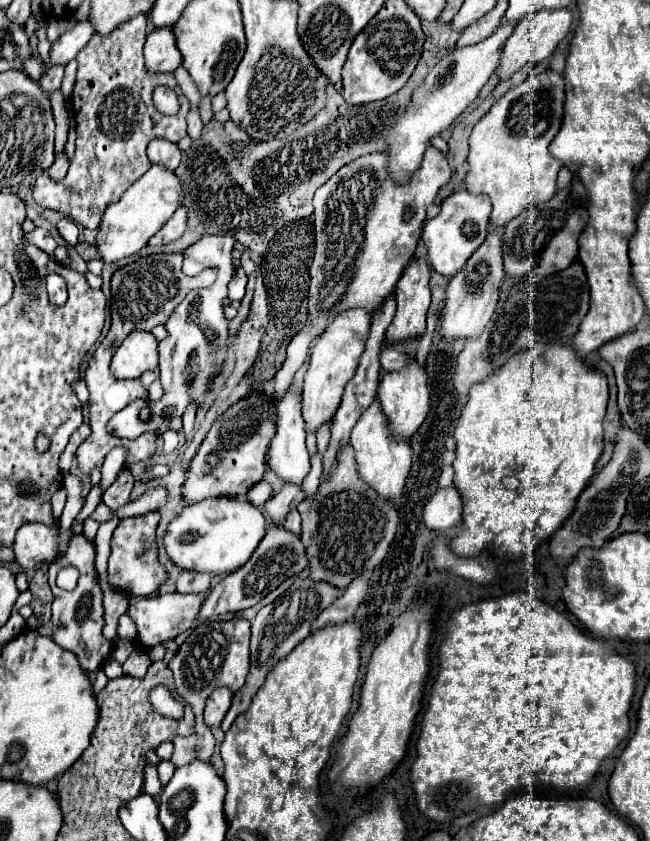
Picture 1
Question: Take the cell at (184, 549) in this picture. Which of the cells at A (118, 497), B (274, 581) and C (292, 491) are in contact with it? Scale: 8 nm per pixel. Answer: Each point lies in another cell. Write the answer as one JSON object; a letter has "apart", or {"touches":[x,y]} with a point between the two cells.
{"A":"apart","B":{"touches":[251,554]},"C":{"touches":[265,515]}}

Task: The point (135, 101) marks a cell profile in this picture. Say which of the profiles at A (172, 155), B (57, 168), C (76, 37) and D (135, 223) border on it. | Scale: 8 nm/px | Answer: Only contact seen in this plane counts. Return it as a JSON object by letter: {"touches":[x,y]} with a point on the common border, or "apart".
{"A":{"touches":[152,141]},"B":{"touches":[56,179]},"C":{"touches":[84,47]},"D":{"touches":[120,196]}}

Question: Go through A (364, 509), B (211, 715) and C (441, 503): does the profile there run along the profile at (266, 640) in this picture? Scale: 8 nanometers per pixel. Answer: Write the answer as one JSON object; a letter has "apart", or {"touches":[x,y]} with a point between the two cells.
{"A":{"touches":[326,582]},"B":{"touches":[228,710]},"C":"apart"}

